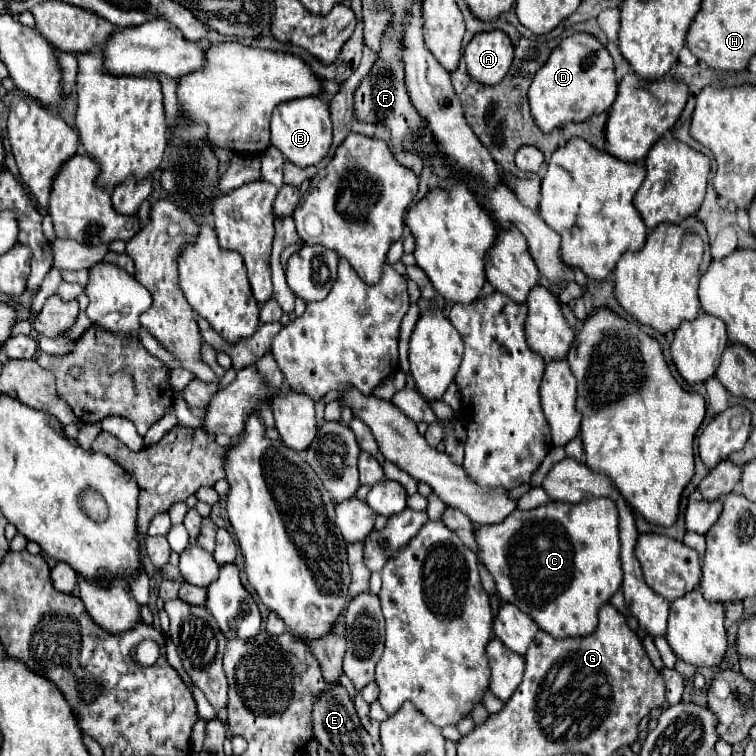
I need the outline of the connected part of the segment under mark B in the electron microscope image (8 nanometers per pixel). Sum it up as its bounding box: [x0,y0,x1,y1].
[271,97,331,167]

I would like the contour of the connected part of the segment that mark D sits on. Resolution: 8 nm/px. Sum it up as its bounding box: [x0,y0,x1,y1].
[529,33,617,133]

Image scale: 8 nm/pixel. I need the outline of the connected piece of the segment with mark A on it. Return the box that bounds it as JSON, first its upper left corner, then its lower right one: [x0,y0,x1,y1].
[465,31,513,85]

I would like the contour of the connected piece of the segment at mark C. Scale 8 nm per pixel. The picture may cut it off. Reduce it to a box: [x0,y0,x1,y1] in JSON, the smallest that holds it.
[475,497,621,639]

